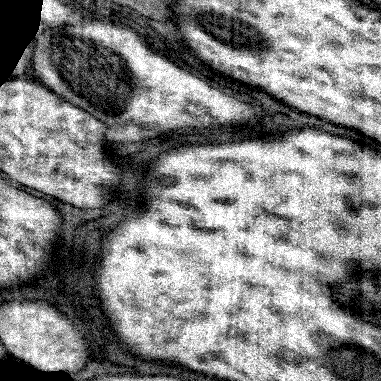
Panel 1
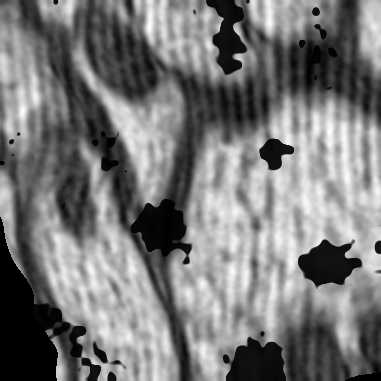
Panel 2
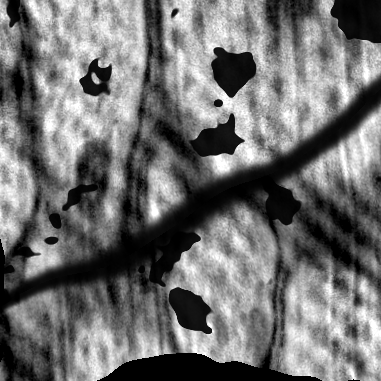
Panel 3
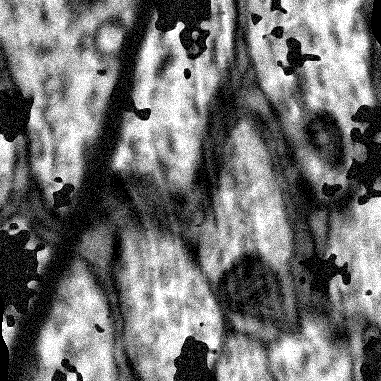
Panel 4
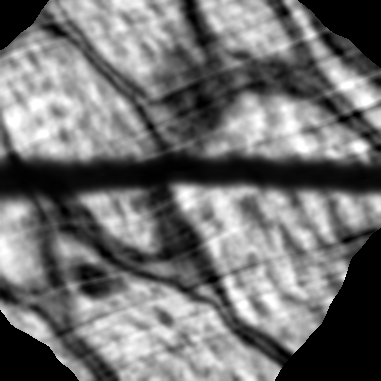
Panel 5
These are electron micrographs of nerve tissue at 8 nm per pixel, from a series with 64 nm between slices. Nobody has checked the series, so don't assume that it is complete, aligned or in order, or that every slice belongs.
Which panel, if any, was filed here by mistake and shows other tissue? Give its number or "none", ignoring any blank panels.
none

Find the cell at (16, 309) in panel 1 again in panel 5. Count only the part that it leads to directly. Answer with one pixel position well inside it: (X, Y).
(243, 20)

